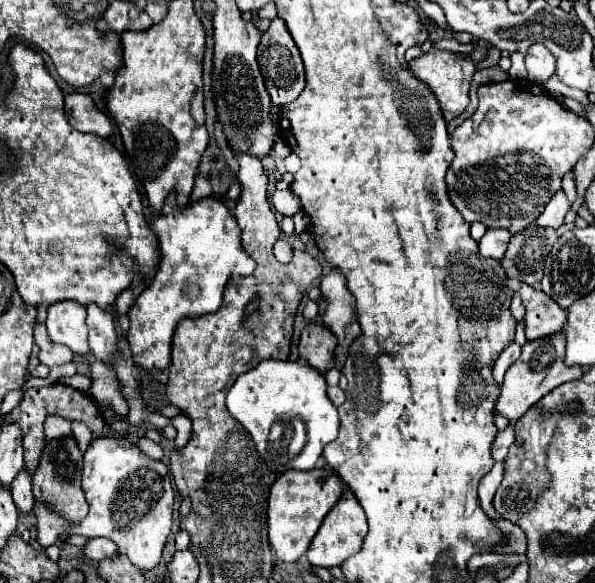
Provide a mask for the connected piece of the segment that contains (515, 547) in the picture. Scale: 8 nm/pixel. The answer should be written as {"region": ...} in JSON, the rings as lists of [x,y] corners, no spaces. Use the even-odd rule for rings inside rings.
{"region":[[[496,518],[496,524],[500,526],[500,530],[508,536],[508,544],[506,546],[498,546],[496,550],[500,554],[526,554],[526,534],[522,532],[522,528],[518,524],[512,524],[504,518]]]}

